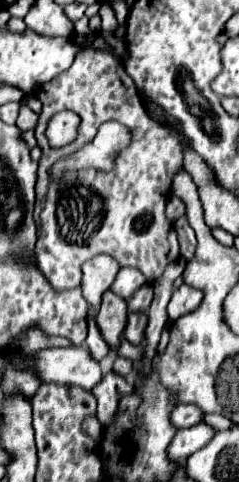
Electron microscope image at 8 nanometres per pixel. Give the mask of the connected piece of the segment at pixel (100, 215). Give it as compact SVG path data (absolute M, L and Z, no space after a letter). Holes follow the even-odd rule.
M86 16L74 22L74 44L78 46L76 58L66 72L62 72L58 78L42 86L44 96L40 96L44 104L36 124L36 140L38 140L38 146L42 148L42 158L40 158L38 182L36 182L34 220L38 226L38 242L36 242L34 254L36 254L38 268L42 270L42 274L52 284L54 290L70 290L80 286L80 266L98 254L108 254L114 260L118 260L120 266L140 270L148 282L154 282L158 276L162 276L164 268L178 258L176 232L172 228L172 222L164 216L164 208L170 194L172 176L182 168L182 138L184 136L182 134L174 136L172 132L168 132L164 126L160 126L148 116L146 106L138 90L134 88L134 82L126 74L122 60L106 50L92 48L94 38L98 38L98 34L88 28ZM62 108L70 108L76 114L80 114L82 122L78 128L78 138L72 144L60 150L52 150L48 146L48 140L44 138L44 128L48 120L52 118L52 114L60 112ZM110 120L124 124L132 136L130 144L124 150L120 150L120 154L116 156L114 168L110 172L98 172L94 168L88 168L82 172L68 172L66 176L62 176L62 180L50 180L50 164L54 164L54 160L62 160L66 152L78 152L78 148L86 146L96 136L98 128Z

